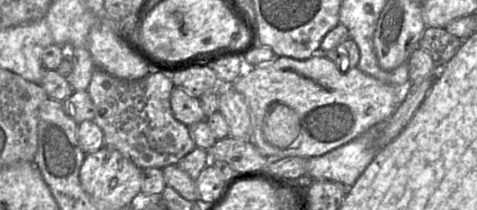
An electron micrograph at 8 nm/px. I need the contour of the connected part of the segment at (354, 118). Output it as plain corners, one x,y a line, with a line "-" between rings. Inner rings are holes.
320,53
305,60
275,56
272,63
246,68
229,86
244,97
249,107
254,129
253,143
272,159
324,155
387,120
396,108
396,86
383,83
358,67
341,72
333,61
-
273,102
289,106
300,120
300,134
288,148
271,145
263,135
266,110

